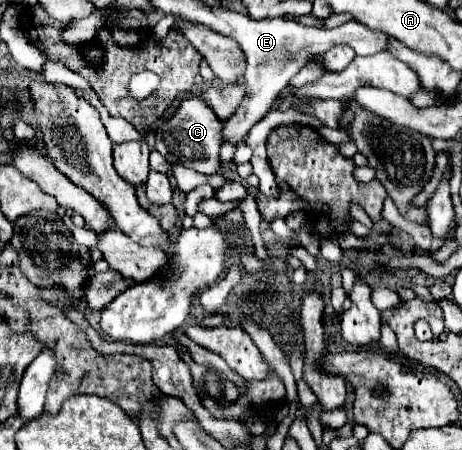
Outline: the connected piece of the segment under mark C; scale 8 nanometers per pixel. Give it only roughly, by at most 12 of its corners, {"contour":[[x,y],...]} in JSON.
{"contour":[[184,99],[156,151],[170,163],[214,175],[222,145],[214,111]]}

